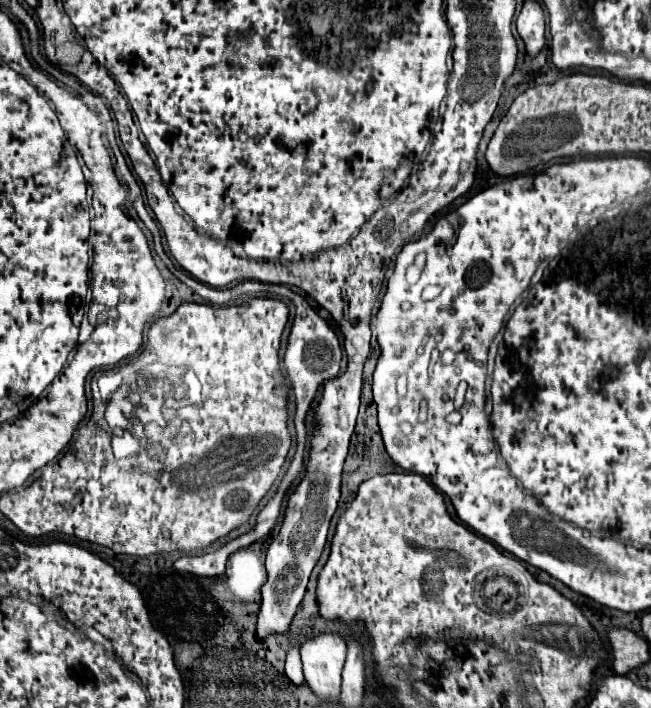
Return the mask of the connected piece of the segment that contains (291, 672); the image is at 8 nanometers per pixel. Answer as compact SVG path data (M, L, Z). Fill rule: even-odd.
M288 648L286 654L286 676L292 680L292 684L302 684L302 660L300 660L300 648Z

